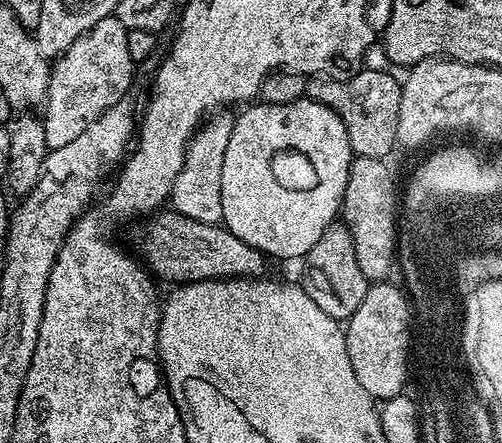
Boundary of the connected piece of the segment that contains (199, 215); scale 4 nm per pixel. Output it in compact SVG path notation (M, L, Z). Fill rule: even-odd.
M216 114L208 118L191 138L185 153L185 165L181 173L177 173L177 181L171 190L170 206L177 213L189 217L193 221L219 223L221 213L221 165L225 162L225 149L229 145L229 133L235 124L229 114Z

